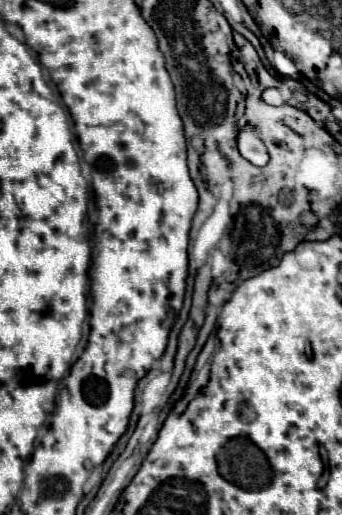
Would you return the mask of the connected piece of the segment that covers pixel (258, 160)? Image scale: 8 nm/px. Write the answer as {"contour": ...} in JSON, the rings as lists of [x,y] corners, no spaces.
{"contour":[[[244,125],[238,133],[238,151],[244,159],[248,159],[252,165],[266,165],[268,163],[268,151],[266,145],[262,143],[258,131],[254,125]]]}

